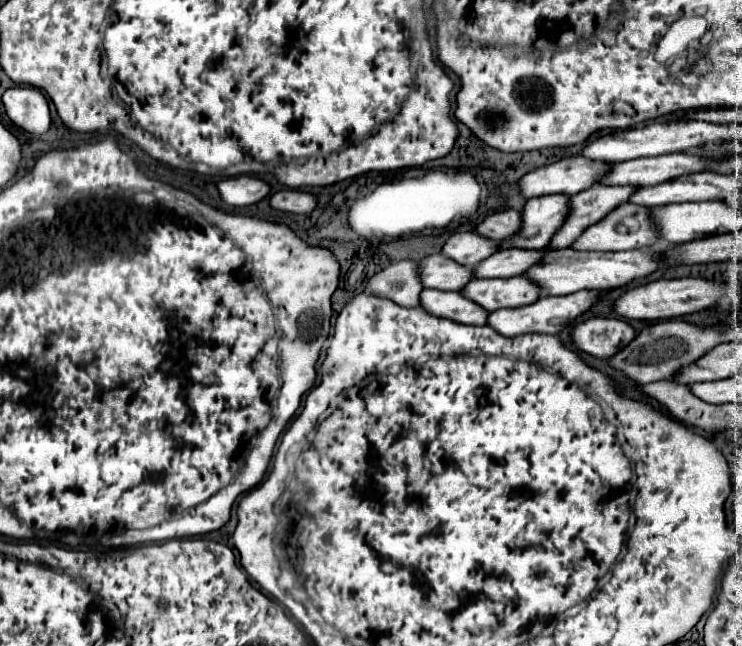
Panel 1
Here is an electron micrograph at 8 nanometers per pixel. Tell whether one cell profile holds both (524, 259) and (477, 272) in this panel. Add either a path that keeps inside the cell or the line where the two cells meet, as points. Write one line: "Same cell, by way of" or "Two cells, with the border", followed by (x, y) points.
Same cell, by way of (491, 271)

